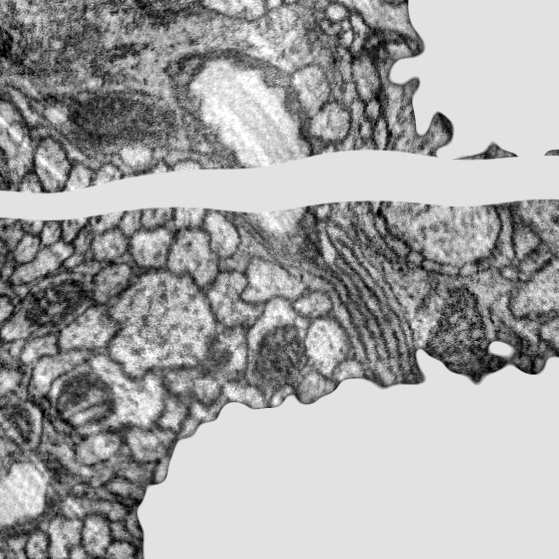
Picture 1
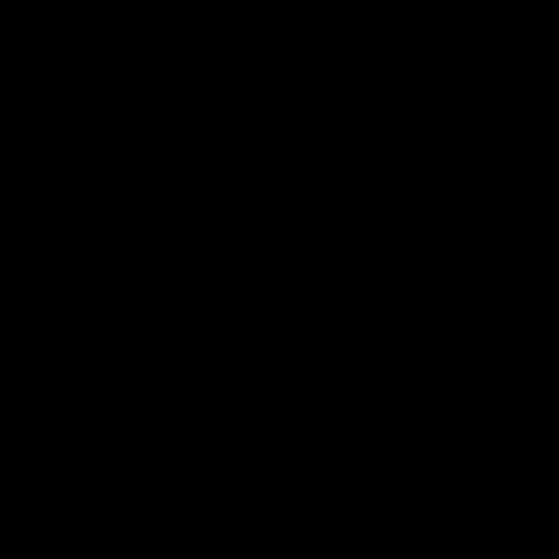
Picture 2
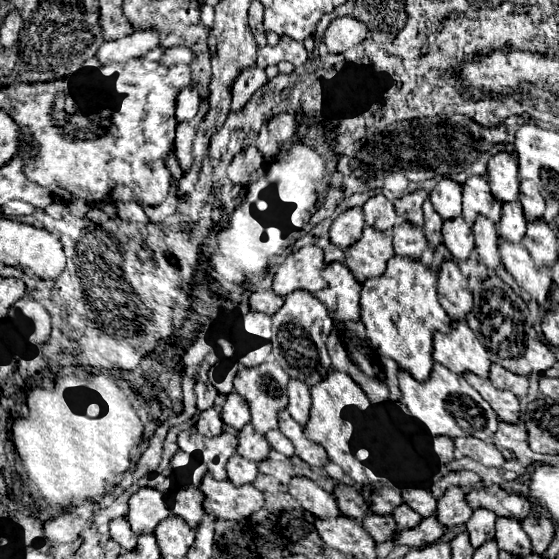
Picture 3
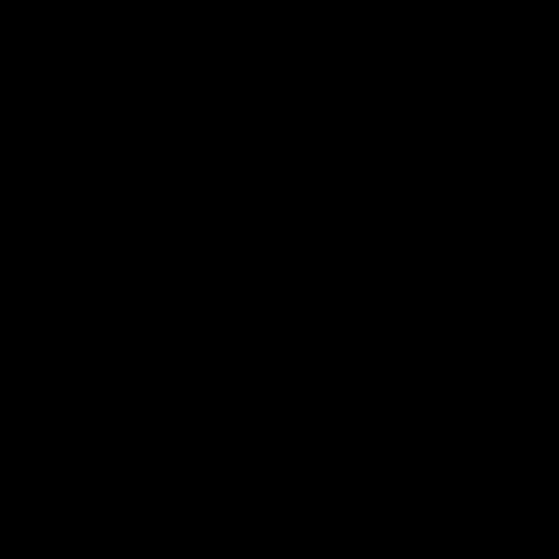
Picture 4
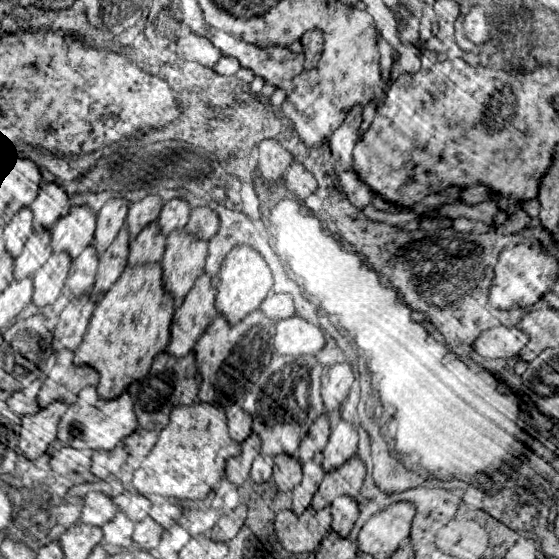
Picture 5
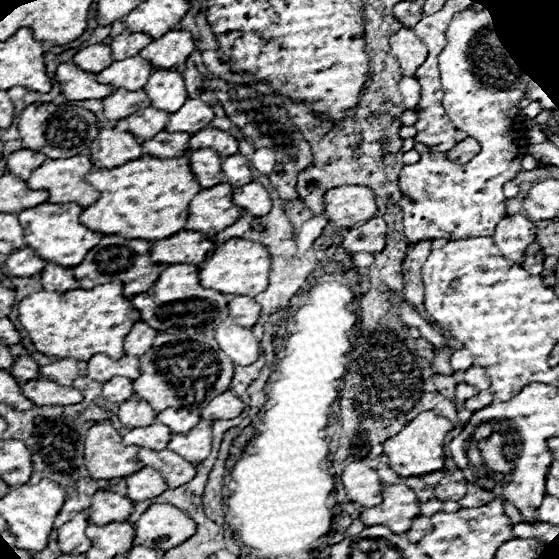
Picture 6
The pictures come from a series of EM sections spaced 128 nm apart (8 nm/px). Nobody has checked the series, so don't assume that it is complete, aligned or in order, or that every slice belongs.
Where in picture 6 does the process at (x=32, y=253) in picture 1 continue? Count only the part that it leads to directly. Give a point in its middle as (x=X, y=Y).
(x=93, y=60)

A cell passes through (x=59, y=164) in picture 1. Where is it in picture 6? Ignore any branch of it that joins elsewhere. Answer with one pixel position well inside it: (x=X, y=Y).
(x=177, y=47)

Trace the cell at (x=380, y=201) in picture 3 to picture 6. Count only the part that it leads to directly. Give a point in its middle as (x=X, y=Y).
(x=236, y=171)

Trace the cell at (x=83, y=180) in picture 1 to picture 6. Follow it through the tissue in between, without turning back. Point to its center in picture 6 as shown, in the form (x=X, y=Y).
(x=167, y=90)

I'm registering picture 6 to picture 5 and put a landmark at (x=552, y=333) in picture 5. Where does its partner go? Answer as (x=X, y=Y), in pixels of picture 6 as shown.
(x=408, y=519)

